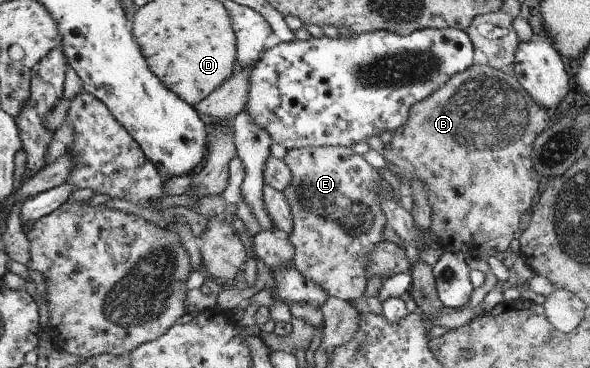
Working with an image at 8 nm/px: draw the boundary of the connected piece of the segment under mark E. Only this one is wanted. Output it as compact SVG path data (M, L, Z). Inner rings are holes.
M345 146L293 148L287 150L282 160L291 171L291 183L282 194L290 205L293 218L293 233L287 239L294 247L294 266L305 279L317 283L317 287L323 287L329 298L333 296L351 302L363 297L368 281L369 255L384 240L386 225L375 189L388 183L362 155Z

